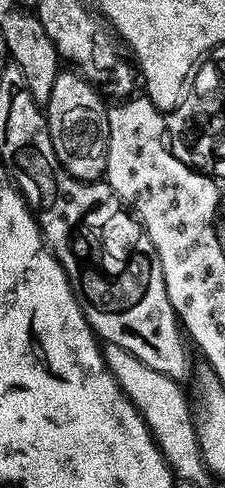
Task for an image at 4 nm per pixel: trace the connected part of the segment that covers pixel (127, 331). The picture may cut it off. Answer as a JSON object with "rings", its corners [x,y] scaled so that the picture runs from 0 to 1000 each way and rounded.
{"rings":[[[702,529],[676,541],[676,582],[658,598],[667,602],[649,607],[649,615],[631,615],[622,627],[604,627],[604,635],[533,648],[533,672],[507,672],[498,684],[480,680],[480,672],[444,672],[427,686],[467,707],[538,711],[649,750],[702,758],[702,764],[796,783],[831,781],[862,746],[836,740],[840,707],[827,703],[822,682],[800,658],[782,654],[782,639],[756,627],[756,611],[738,611],[738,578],[720,570],[720,537],[702,537]]]}

